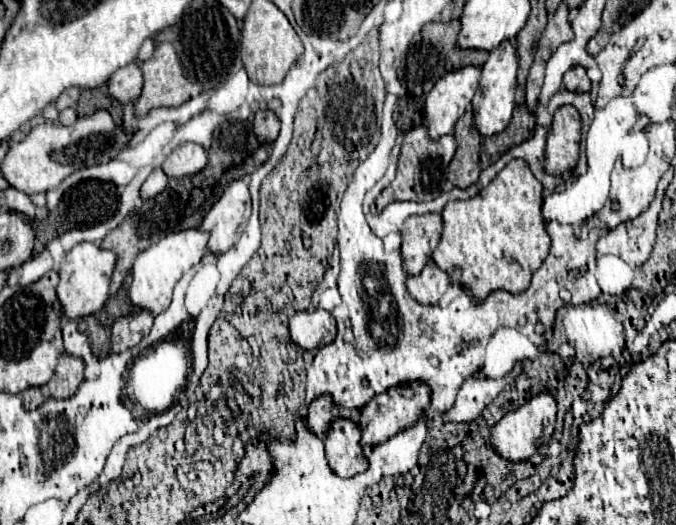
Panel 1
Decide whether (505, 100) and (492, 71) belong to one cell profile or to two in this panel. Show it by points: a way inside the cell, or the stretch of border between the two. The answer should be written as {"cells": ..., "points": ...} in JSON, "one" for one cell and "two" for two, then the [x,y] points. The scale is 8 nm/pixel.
{"cells":"one","points":[[503,84]]}

